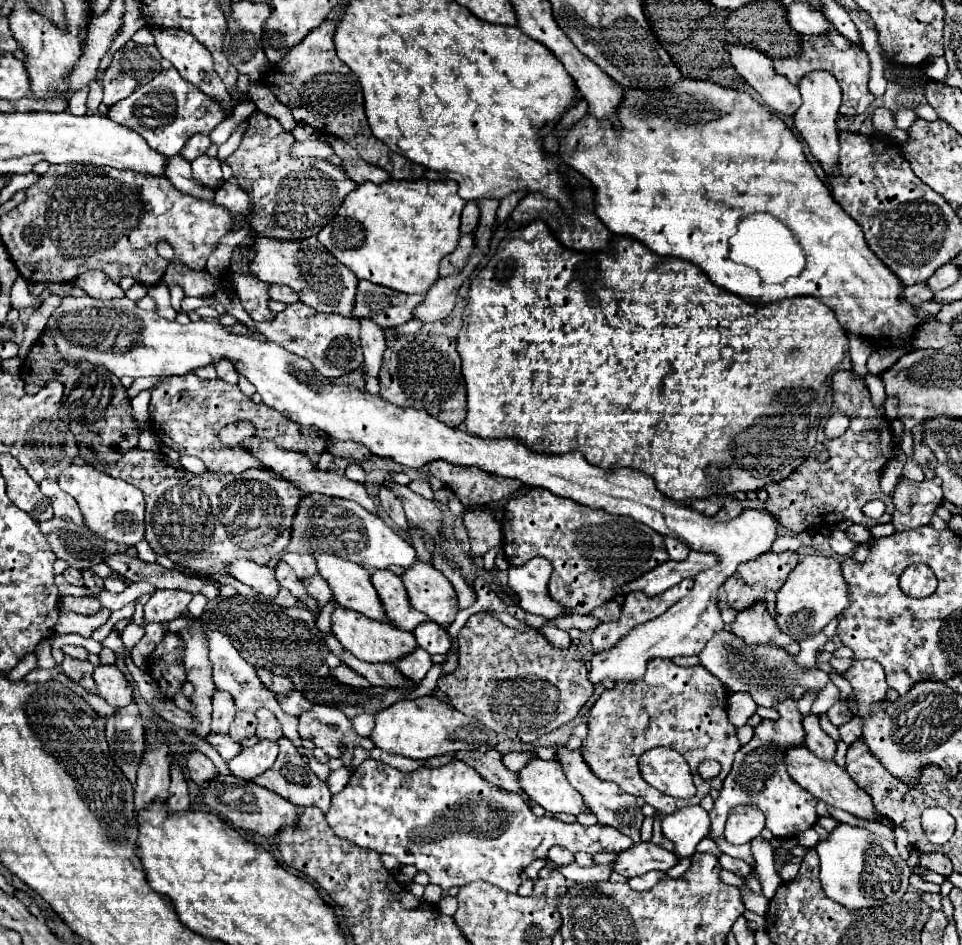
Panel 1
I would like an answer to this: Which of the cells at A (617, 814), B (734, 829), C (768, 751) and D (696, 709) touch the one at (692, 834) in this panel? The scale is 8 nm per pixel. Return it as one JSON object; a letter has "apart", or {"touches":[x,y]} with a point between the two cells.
{"A":"apart","B":"apart","C":{"touches":[710,822]},"D":{"touches":[680,809]}}

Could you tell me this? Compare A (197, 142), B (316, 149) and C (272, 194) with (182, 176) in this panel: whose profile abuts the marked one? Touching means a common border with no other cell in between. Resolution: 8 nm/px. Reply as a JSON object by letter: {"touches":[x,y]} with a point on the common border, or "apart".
{"A":{"touches":[184,158]},"B":"apart","C":"apart"}

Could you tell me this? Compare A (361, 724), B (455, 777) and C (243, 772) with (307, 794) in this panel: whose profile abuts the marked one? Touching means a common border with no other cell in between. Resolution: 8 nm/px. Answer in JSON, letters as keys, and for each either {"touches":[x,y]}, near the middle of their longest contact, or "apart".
{"A":"apart","B":{"touches":[329,804]},"C":{"touches":[271,766]}}

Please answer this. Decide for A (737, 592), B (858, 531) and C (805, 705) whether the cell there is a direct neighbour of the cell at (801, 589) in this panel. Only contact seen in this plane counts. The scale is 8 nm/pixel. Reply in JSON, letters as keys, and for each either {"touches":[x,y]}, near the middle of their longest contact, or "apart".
{"A":{"touches":[787,576]},"B":"apart","C":"apart"}

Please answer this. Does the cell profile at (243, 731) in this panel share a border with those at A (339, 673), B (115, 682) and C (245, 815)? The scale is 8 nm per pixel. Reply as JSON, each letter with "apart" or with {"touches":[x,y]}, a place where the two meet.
{"A":"apart","B":"apart","C":"apart"}

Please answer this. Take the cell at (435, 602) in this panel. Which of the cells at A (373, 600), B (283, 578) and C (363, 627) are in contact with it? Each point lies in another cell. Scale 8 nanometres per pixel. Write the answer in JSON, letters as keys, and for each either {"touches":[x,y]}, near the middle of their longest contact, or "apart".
{"A":"apart","B":"apart","C":"apart"}

